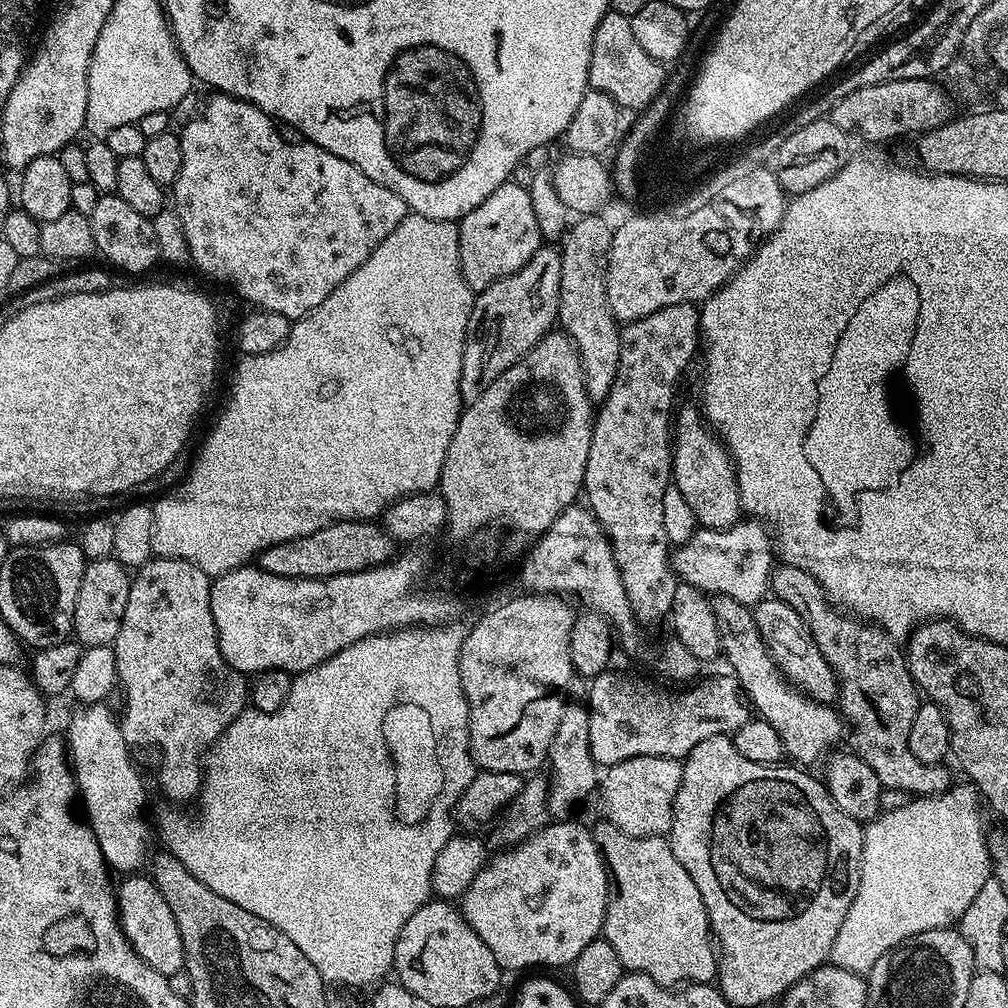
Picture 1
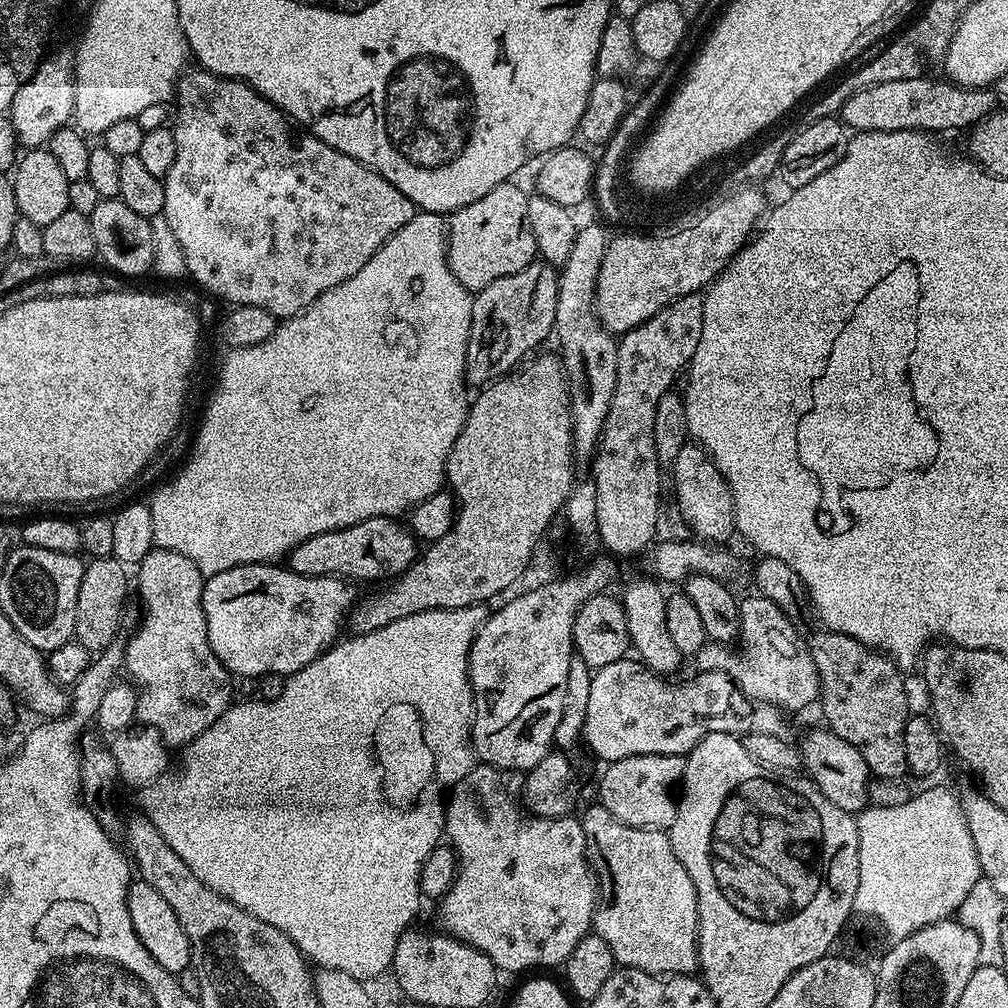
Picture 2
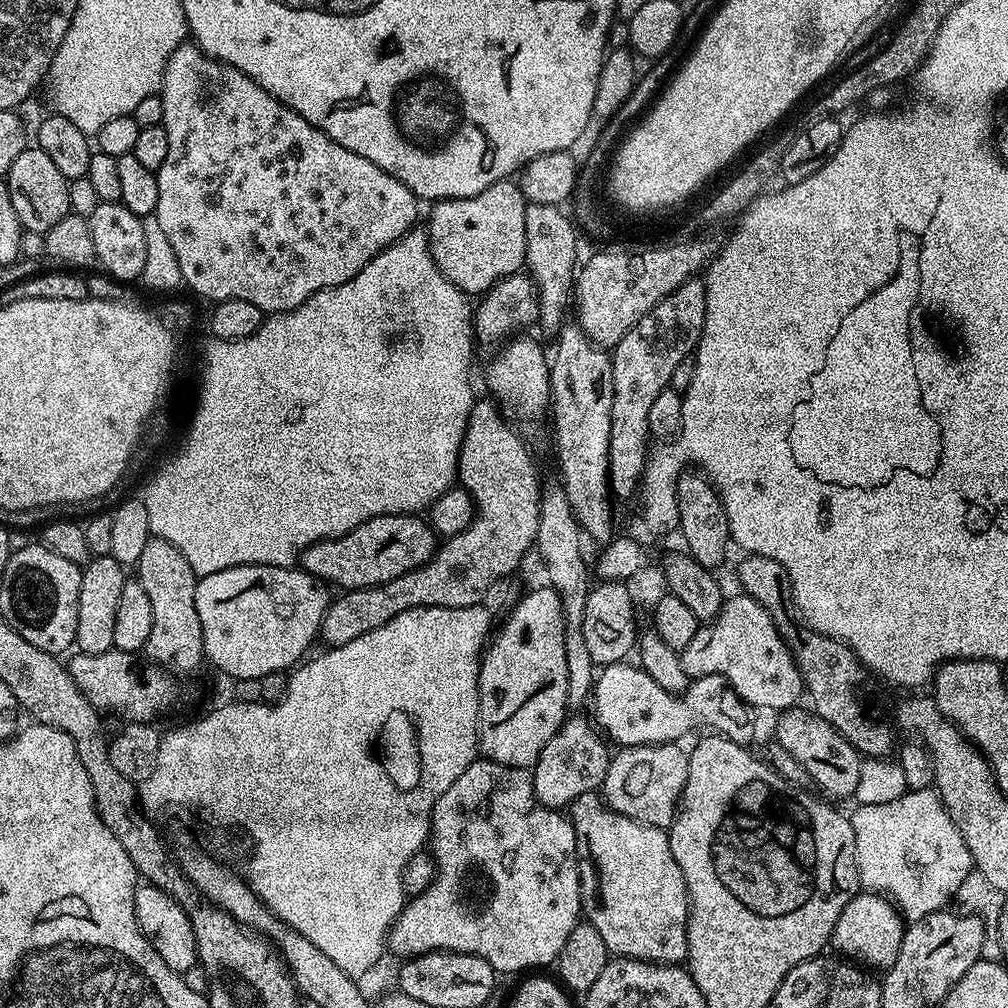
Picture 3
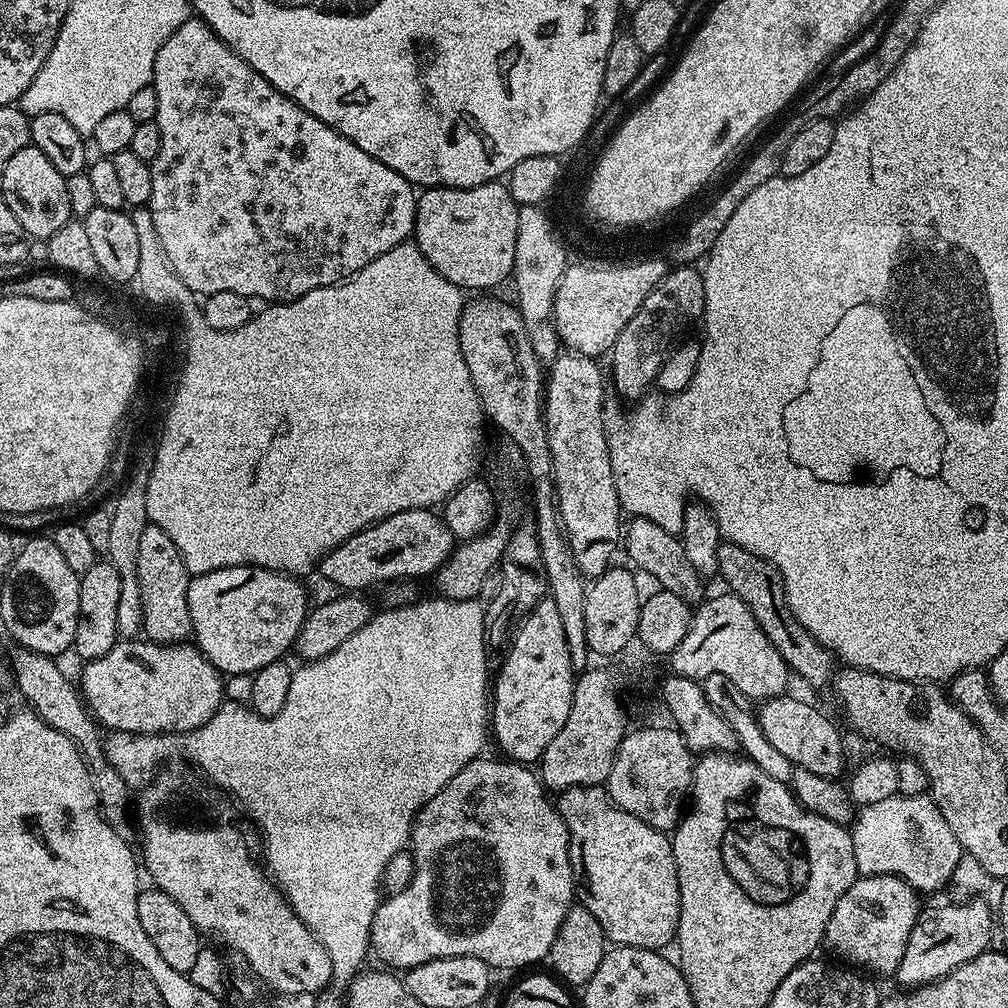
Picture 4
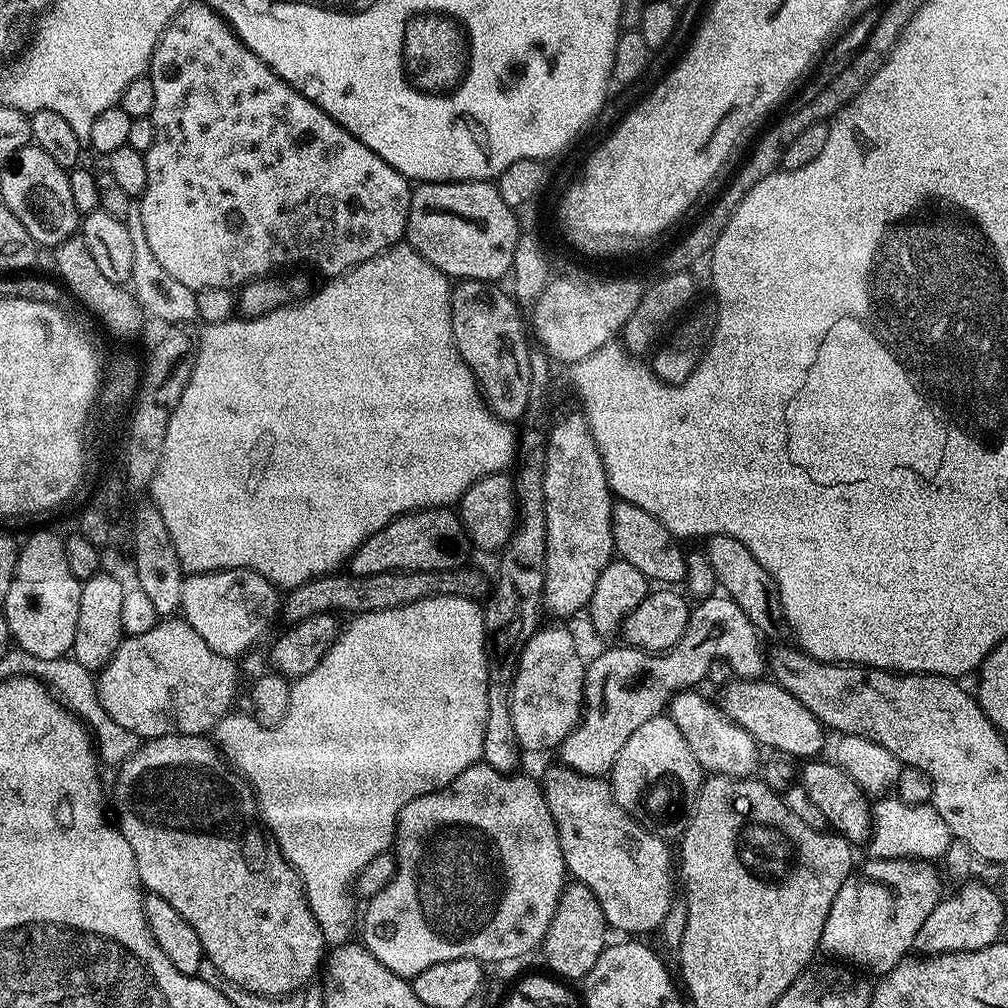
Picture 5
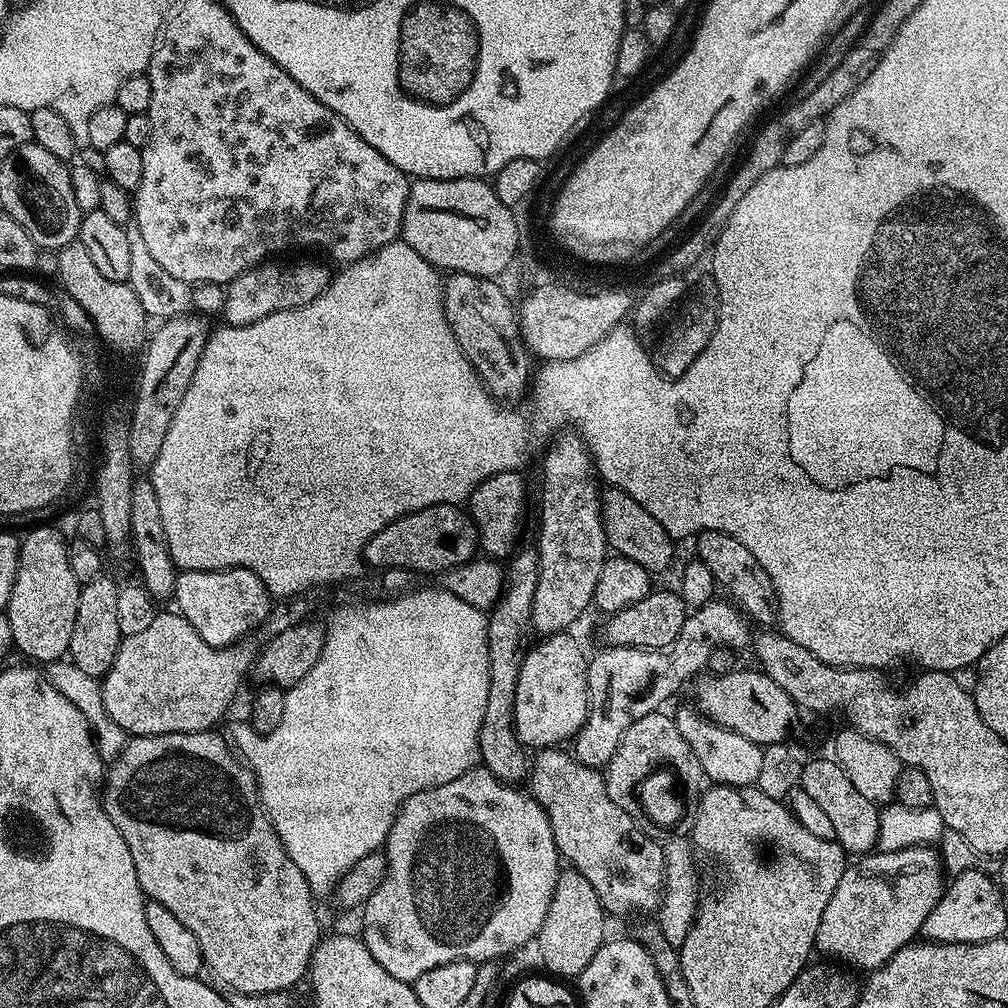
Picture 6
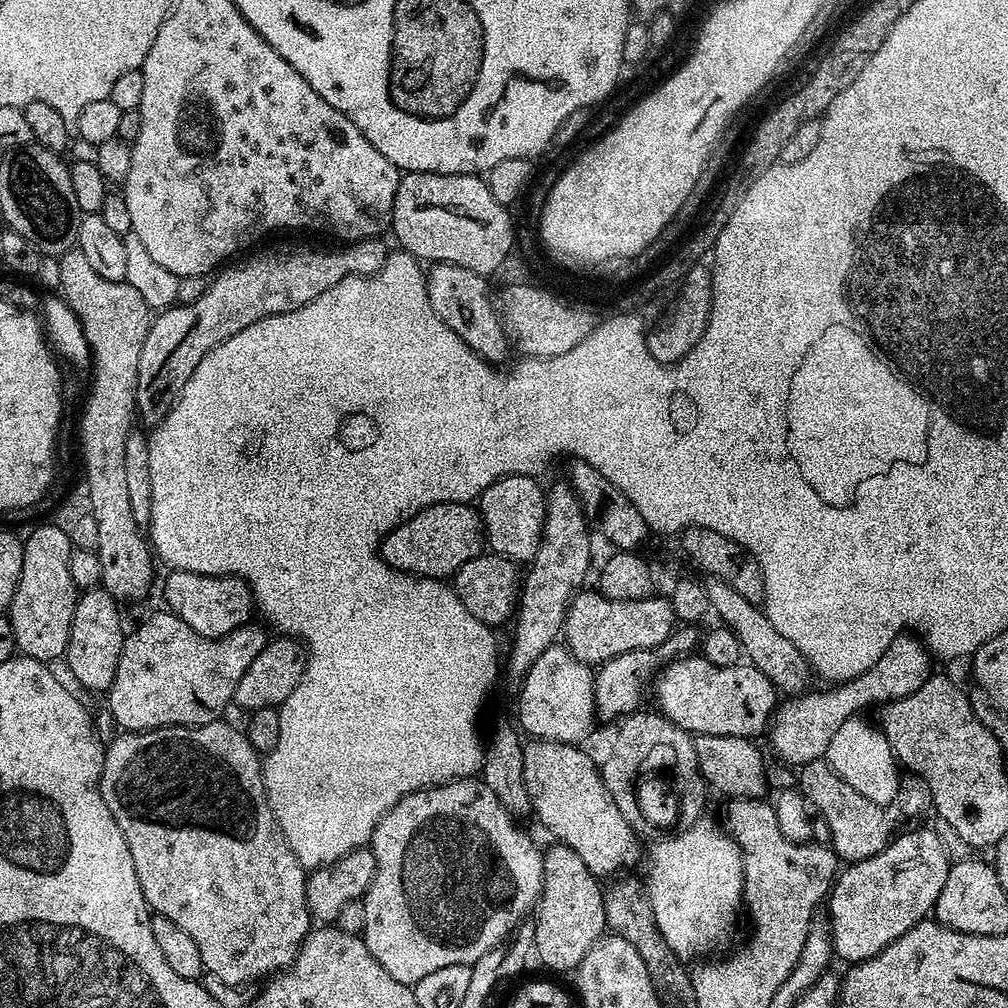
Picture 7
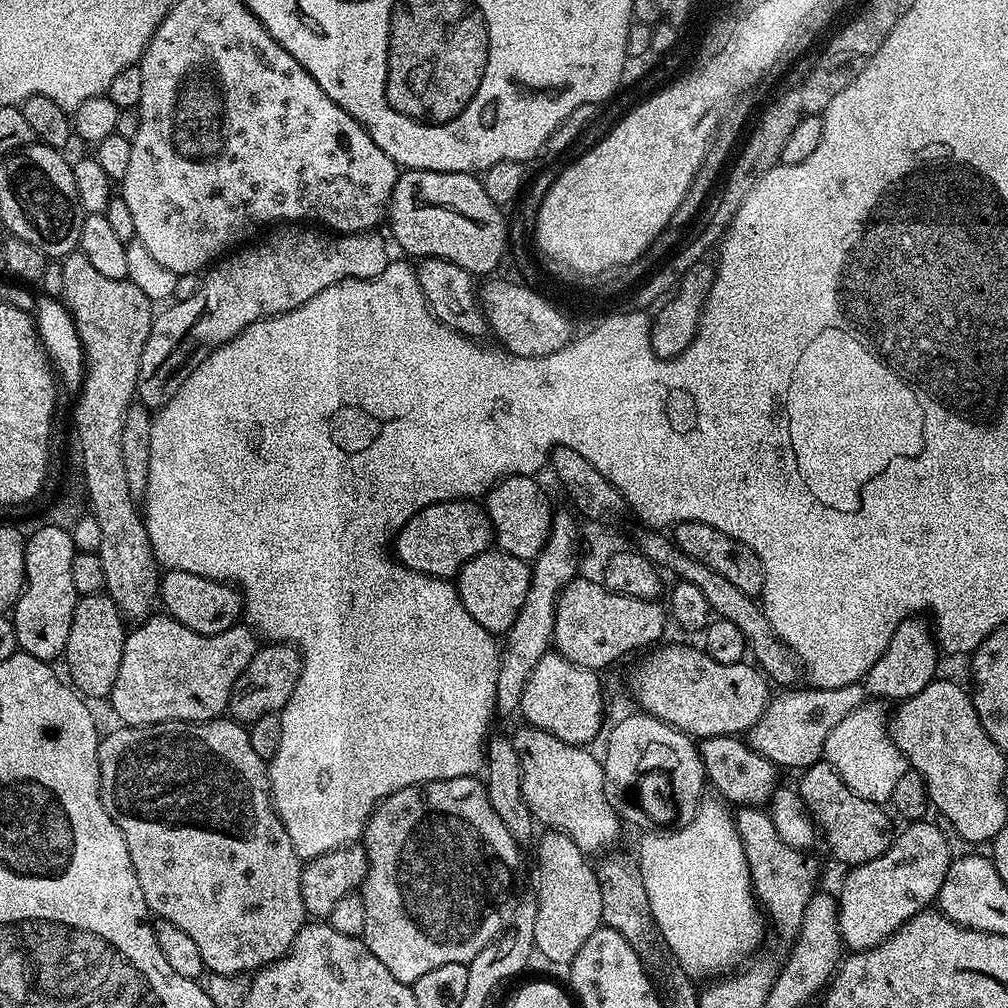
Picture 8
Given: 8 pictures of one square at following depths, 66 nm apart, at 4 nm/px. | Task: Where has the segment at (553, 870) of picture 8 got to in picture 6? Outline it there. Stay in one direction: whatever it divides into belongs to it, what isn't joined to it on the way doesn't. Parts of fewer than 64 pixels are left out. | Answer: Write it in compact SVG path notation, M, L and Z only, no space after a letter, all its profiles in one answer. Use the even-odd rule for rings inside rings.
M575 870L561 871L560 877L556 879L556 885L554 886L554 894L550 898L550 910L546 910L546 918L542 922L540 927L540 934L538 937L538 945L540 944L540 960L549 968L551 975L556 978L564 978L560 976L572 976L572 978L578 978L582 974L582 970L586 970L586 966L590 966L590 958L594 958L594 954L604 944L606 939L606 933L604 933L604 920L606 921L606 913L602 902L598 898L598 894L594 894L594 886L590 886L590 882L586 882L586 878L582 878L582 874Z

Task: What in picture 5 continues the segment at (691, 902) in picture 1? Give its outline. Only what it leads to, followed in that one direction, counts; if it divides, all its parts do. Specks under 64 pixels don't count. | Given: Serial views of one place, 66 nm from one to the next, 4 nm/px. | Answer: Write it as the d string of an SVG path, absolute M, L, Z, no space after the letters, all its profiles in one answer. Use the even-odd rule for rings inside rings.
M555 766L542 779L542 787L544 789L544 797L546 798L546 806L550 806L550 814L554 818L554 826L558 830L558 838L562 846L562 854L564 855L565 869L570 873L571 879L577 884L585 884L590 890L590 894L598 900L598 906L602 908L604 920L609 926L609 929L616 928L620 934L640 934L636 932L652 932L663 925L664 919L668 917L668 913L673 911L674 904L672 904L672 880L674 884L674 856L668 853L668 848L661 837L655 836L654 833L649 832L639 820L635 820L632 815L627 812L622 806L618 806L618 802L612 793L611 783L607 779L598 776L582 776L580 773L563 766Z

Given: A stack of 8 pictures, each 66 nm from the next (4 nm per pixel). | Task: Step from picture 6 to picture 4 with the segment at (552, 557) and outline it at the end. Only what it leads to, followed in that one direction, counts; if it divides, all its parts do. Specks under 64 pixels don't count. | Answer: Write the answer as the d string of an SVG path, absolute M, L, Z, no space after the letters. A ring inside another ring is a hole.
M571 350L561 351L560 357L550 365L550 371L546 376L546 391L544 393L544 425L548 431L548 441L550 442L550 458L554 462L552 477L556 483L556 505L558 506L560 517L564 523L564 531L568 534L568 545L574 554L574 562L578 562L581 573L588 578L595 578L602 575L613 563L612 555L615 554L616 548L618 552L622 544L622 524L620 528L622 509L620 507L620 499L616 493L614 474L610 466L610 450L608 449L608 434L606 431L606 411L604 412L604 380L606 384L606 372L605 369L603 372L596 364L599 363L591 356L584 356L580 352Z

